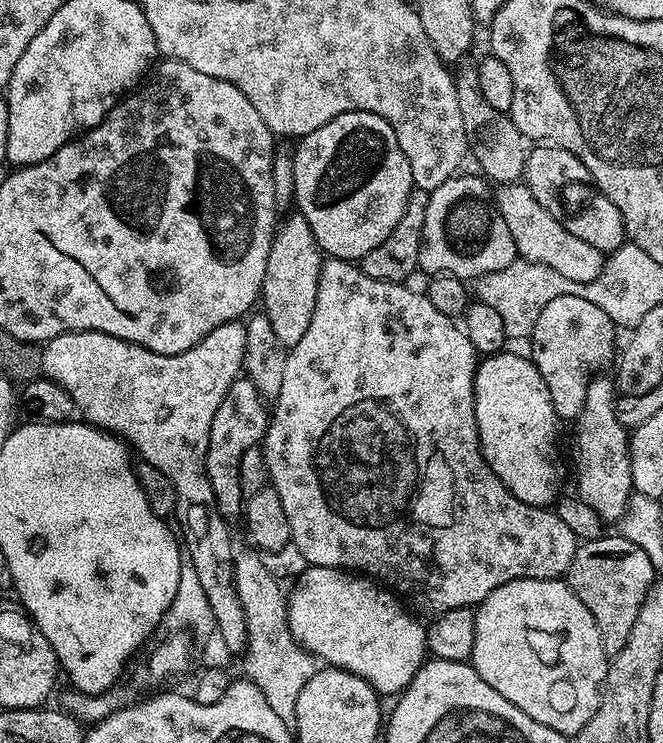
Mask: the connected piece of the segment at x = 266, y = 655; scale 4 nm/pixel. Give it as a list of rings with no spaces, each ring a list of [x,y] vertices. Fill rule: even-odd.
[[[238,536],[232,541],[231,556],[235,564],[236,593],[247,616],[248,642],[243,657],[245,675],[262,690],[274,714],[289,726],[295,725],[298,697],[315,672],[315,657],[293,638],[285,589],[282,590],[281,581],[264,562],[263,553]]]

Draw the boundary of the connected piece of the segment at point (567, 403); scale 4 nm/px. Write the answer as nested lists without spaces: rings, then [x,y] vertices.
[[[574,294],[554,298],[554,302],[549,302],[542,314],[538,314],[530,337],[530,359],[538,374],[542,374],[546,390],[550,390],[550,402],[554,402],[554,410],[561,421],[575,421],[586,402],[588,383],[599,373],[596,372],[599,368],[606,367],[611,360],[613,363],[618,352],[616,335],[617,326],[602,306],[594,306],[594,302],[586,302],[586,298]]]

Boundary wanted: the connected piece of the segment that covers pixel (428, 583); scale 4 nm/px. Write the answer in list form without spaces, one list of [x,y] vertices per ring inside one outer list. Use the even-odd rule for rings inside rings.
[[[328,258],[321,263],[314,315],[310,317],[306,334],[302,334],[300,341],[288,349],[282,390],[278,390],[271,405],[268,433],[264,435],[262,447],[270,487],[276,491],[278,498],[282,498],[286,518],[290,518],[291,544],[302,552],[308,566],[355,570],[377,582],[383,582],[417,613],[425,612],[428,618],[435,618],[446,610],[478,606],[491,592],[498,590],[498,586],[511,580],[555,580],[563,577],[574,558],[578,541],[570,526],[566,526],[566,522],[562,522],[554,510],[530,506],[514,498],[514,494],[502,486],[494,470],[490,470],[480,449],[474,402],[478,354],[463,327],[453,317],[440,313],[423,291],[415,292],[408,287],[412,286],[370,278],[363,267],[347,260]]]

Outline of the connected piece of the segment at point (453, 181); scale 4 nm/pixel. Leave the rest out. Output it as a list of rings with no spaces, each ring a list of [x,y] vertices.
[[[464,175],[452,176],[428,194],[419,271],[429,277],[443,274],[472,282],[494,270],[506,270],[518,259],[514,234],[494,203],[493,185],[483,175]]]

